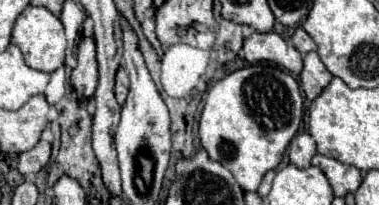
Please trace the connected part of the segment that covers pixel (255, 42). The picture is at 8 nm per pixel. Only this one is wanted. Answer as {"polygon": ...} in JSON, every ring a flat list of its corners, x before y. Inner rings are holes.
{"polygon":[[254,32,248,40,244,40,244,58,248,62,274,62,292,74,300,74,302,70,302,54,276,32]]}

